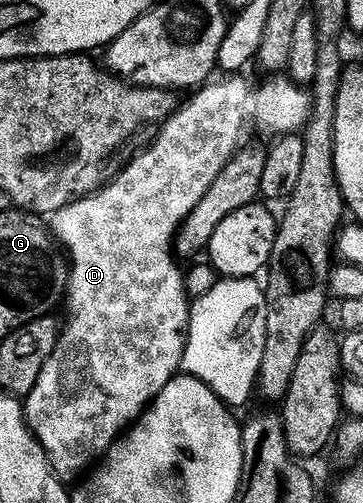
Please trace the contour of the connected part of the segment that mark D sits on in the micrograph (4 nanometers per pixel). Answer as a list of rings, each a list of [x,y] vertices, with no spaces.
[[[230,74],[222,78],[226,80],[216,81],[217,79],[215,79],[213,82],[201,85],[191,95],[195,95],[191,100],[186,100],[183,104],[181,101],[175,107],[174,112],[154,133],[154,138],[149,145],[131,156],[128,163],[118,171],[118,175],[113,180],[108,181],[98,191],[90,193],[89,196],[79,196],[60,210],[49,213],[48,227],[55,241],[64,249],[70,266],[70,277],[66,283],[64,293],[66,320],[64,316],[64,323],[58,333],[58,341],[52,350],[52,354],[48,354],[48,362],[44,362],[44,367],[40,369],[40,378],[36,378],[36,386],[32,386],[32,390],[24,397],[24,411],[26,413],[26,425],[30,428],[31,434],[38,439],[48,462],[52,466],[52,470],[63,481],[70,482],[73,476],[79,475],[78,477],[81,477],[95,461],[101,458],[108,450],[111,442],[122,435],[142,415],[142,411],[144,411],[147,404],[154,399],[156,394],[160,394],[163,386],[182,367],[191,301],[186,295],[186,278],[183,269],[181,267],[178,269],[177,262],[179,263],[179,261],[172,251],[172,245],[175,243],[176,233],[181,228],[183,220],[196,206],[196,202],[200,202],[200,198],[204,198],[208,186],[212,186],[212,178],[216,178],[216,174],[220,174],[220,170],[229,162],[235,151],[249,141],[246,139],[249,138],[250,131],[253,128],[258,132],[263,132],[266,136],[270,136],[269,138],[294,134],[305,128],[306,120],[310,116],[311,93],[305,87],[295,84],[289,75],[274,74],[271,76],[274,77],[271,80],[264,81],[263,84],[253,84],[252,81],[245,80],[245,75]]]

